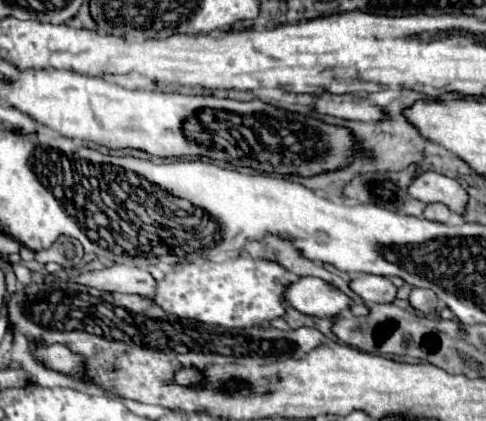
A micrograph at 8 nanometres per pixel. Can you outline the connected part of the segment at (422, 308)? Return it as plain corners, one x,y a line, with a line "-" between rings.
413,289
409,295
409,303
415,311
423,315
433,315
437,309
437,297
429,289

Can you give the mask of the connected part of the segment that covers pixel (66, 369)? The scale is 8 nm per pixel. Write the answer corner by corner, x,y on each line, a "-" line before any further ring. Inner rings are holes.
55,343
51,347
43,347
43,345
33,345
35,357
37,361
41,361
45,367
65,373
65,375
73,375
77,379
83,379
83,367
81,367
81,359
79,355
71,353
67,347

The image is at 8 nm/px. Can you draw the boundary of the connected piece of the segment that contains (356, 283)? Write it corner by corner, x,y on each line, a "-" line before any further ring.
361,273
349,281
349,287
365,301
365,303
393,303
397,289
387,277

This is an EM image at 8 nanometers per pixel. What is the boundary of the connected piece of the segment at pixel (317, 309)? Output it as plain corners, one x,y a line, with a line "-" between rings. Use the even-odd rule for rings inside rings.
299,277
285,289
285,299
297,311
311,317
335,317
349,309
351,299
337,287
317,277

